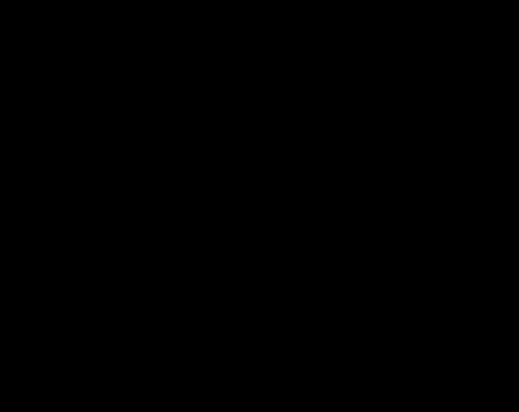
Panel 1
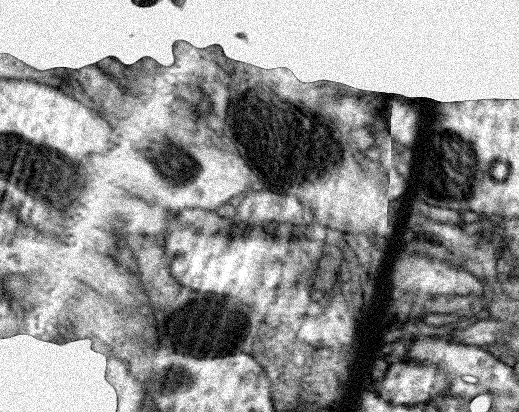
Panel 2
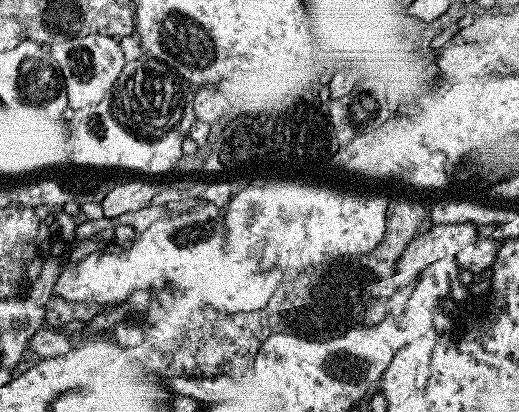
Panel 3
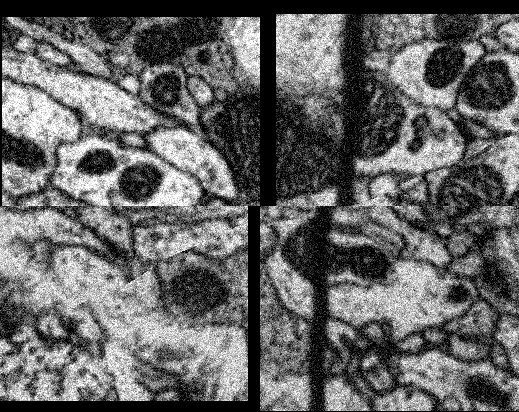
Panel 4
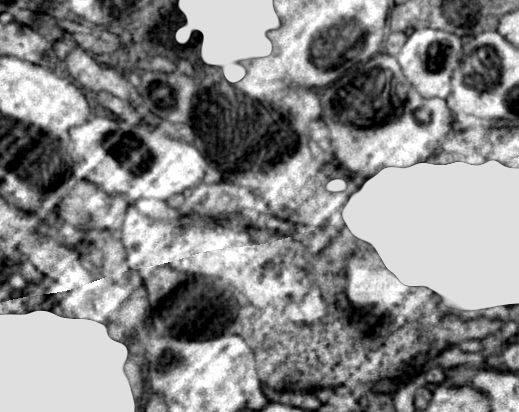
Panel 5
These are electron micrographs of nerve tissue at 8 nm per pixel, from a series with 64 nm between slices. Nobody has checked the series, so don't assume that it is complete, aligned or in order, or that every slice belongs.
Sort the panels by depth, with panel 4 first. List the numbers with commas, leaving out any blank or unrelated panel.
4, 3, 2, 5

